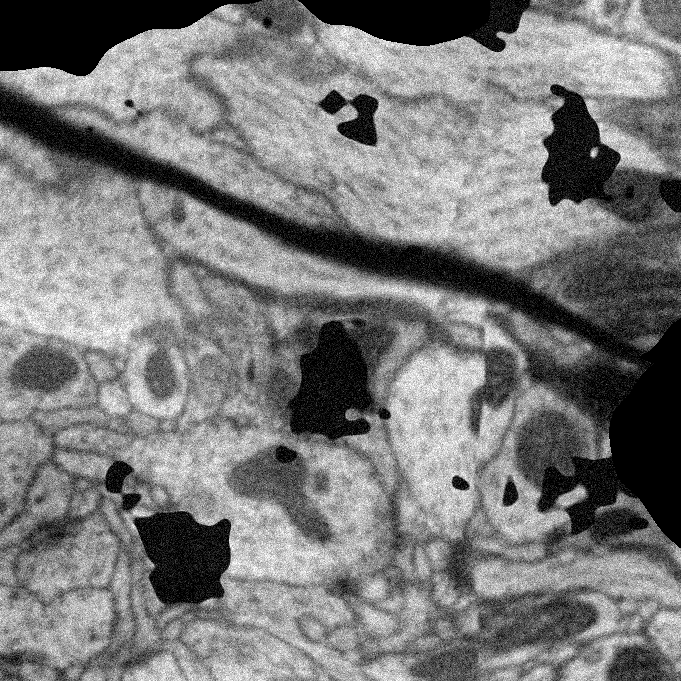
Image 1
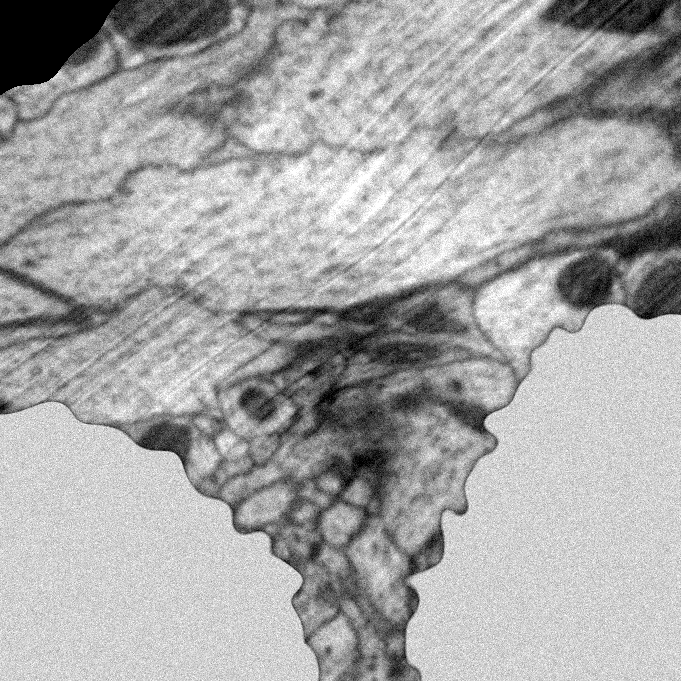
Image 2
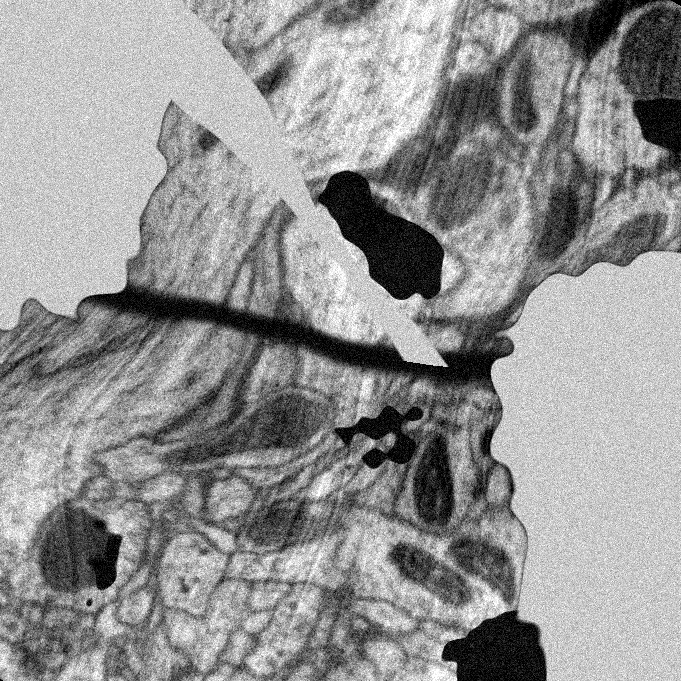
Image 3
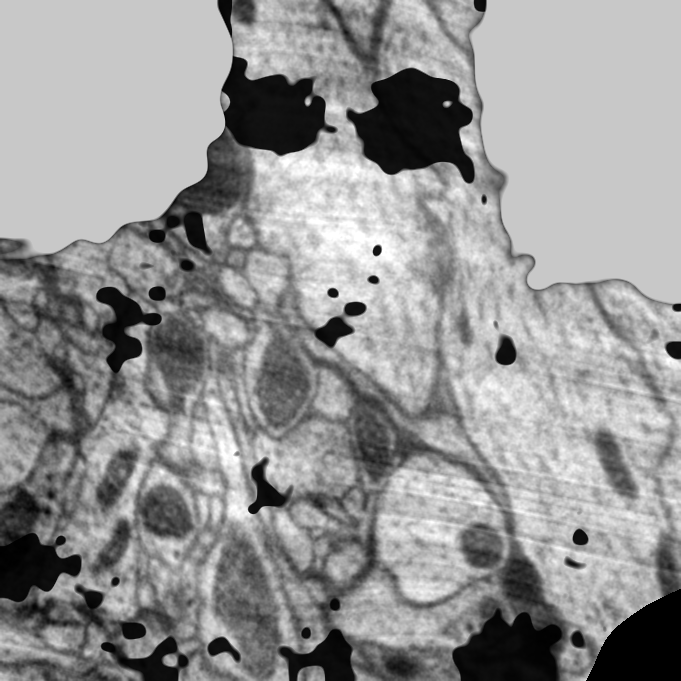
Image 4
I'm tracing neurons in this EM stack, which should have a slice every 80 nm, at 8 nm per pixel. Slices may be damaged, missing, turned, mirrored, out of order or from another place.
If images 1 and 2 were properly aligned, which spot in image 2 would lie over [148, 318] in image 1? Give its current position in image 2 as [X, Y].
[220, 362]

